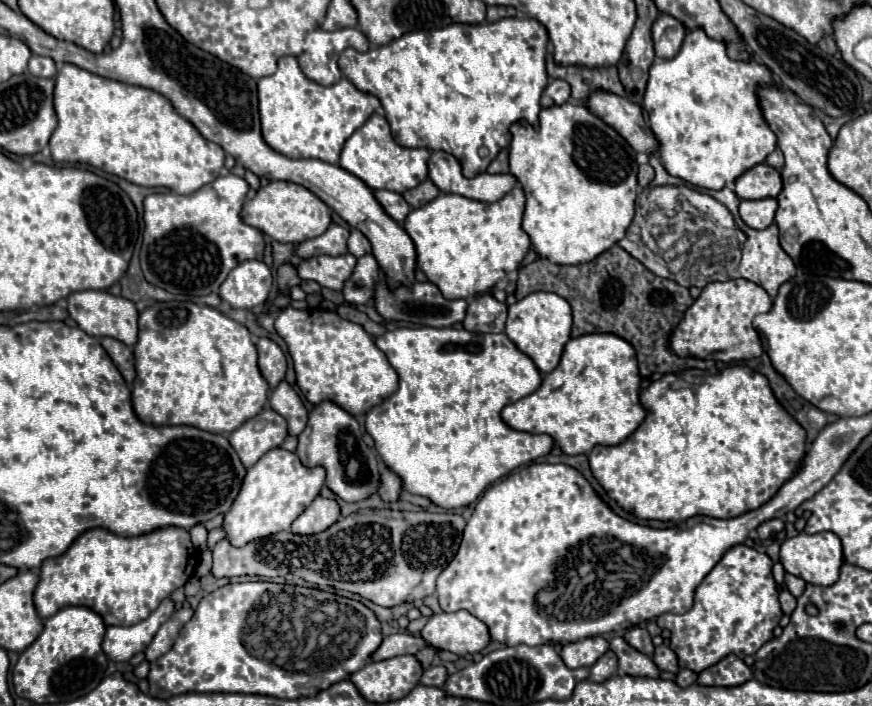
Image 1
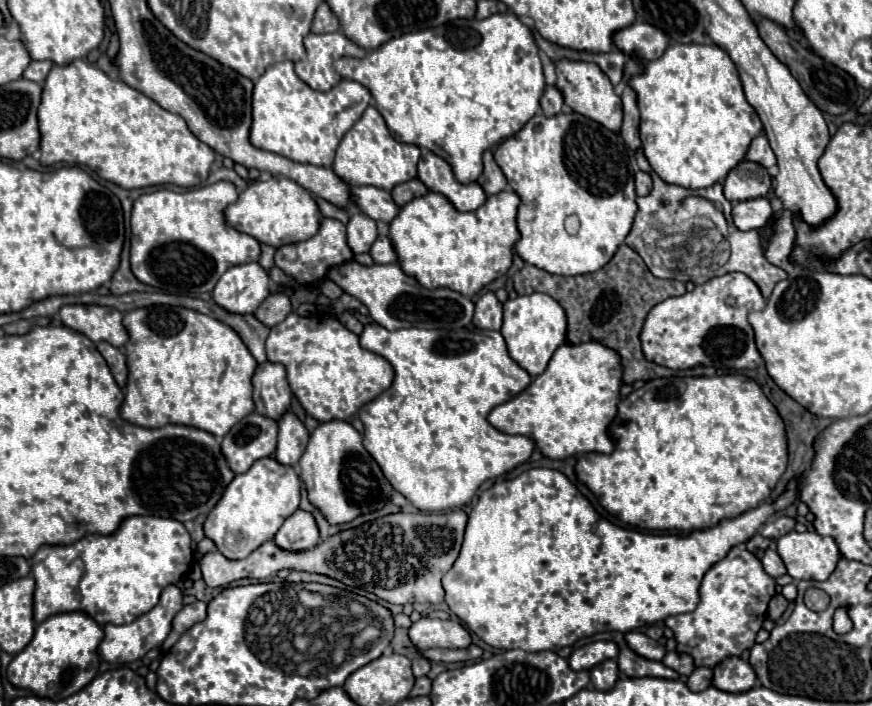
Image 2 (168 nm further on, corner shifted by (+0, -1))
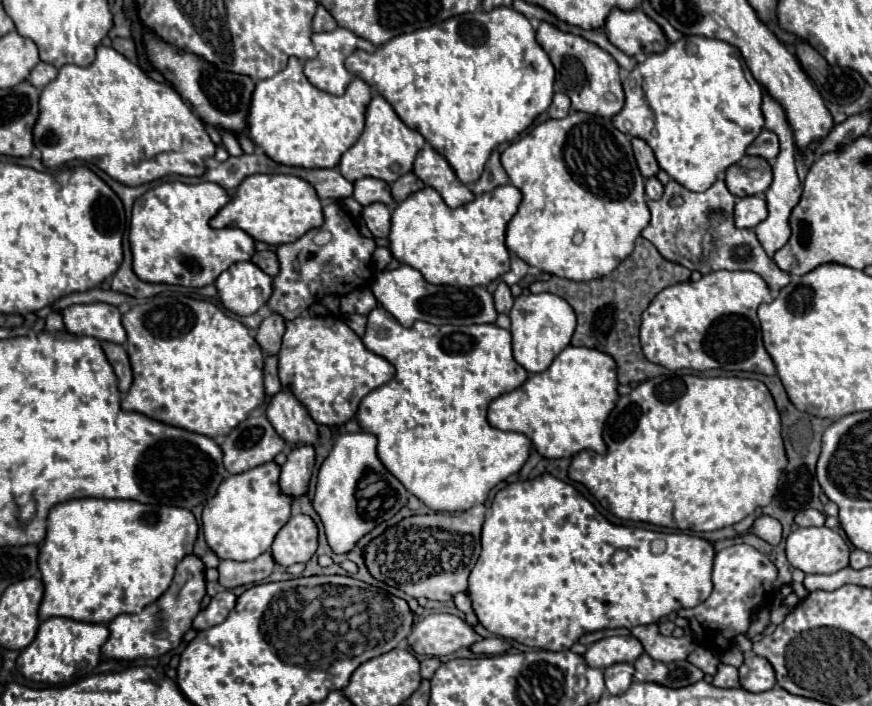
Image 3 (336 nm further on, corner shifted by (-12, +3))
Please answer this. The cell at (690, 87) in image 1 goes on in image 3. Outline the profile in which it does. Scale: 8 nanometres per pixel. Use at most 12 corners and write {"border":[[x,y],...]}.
{"border":[[682,37],[632,69],[612,125],[708,189],[762,131],[726,41]]}

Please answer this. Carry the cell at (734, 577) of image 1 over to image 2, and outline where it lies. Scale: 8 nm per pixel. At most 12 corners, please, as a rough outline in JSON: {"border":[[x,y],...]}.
{"border":[[736,545],[668,617],[696,667],[754,647],[776,583]]}

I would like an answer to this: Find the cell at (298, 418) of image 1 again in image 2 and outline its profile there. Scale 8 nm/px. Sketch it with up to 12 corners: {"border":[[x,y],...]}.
{"border":[[286,411],[278,421],[276,459],[298,463],[308,429]]}

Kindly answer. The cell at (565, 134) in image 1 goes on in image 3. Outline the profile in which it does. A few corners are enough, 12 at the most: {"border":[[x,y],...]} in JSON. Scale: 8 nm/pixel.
{"border":[[578,111],[510,143],[510,253],[604,277],[650,221],[630,137]]}

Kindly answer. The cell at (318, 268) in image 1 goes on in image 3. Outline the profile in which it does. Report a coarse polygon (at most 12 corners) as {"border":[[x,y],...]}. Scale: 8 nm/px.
{"border":[[382,271],[372,293],[404,327],[494,323],[486,287]]}

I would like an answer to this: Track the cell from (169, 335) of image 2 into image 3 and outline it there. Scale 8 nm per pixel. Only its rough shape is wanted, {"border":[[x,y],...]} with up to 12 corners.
{"border":[[210,301],[122,315],[124,411],[226,437],[264,401],[264,353]]}

